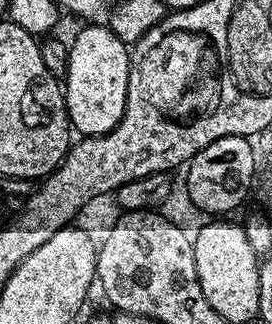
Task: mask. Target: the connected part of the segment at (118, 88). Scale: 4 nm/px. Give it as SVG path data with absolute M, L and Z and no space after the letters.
M86 25L74 43L69 44L70 60L64 80L64 94L66 97L66 112L70 114L70 126L75 132L79 131L82 137L97 137L107 135L118 126L119 121L126 112L126 98L128 97L128 81L130 80L130 53L131 48L116 33L110 31L109 26L92 27L96 25Z

